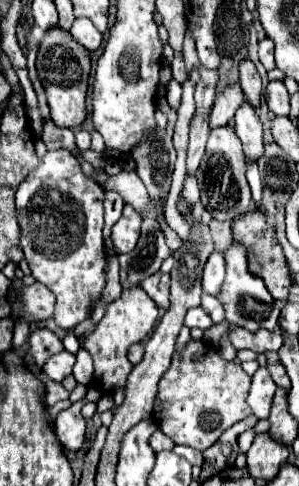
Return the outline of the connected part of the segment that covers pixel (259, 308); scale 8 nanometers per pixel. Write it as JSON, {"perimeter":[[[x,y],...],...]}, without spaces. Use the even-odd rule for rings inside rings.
{"perimeter":[[[233,243],[225,251],[225,259],[227,259],[227,277],[223,281],[223,289],[221,289],[217,299],[225,307],[227,321],[231,323],[231,327],[243,327],[243,329],[247,329],[251,333],[255,333],[259,329],[273,331],[277,327],[277,321],[279,321],[279,309],[275,307],[275,299],[269,295],[263,281],[249,273],[245,249],[239,243]]]}

